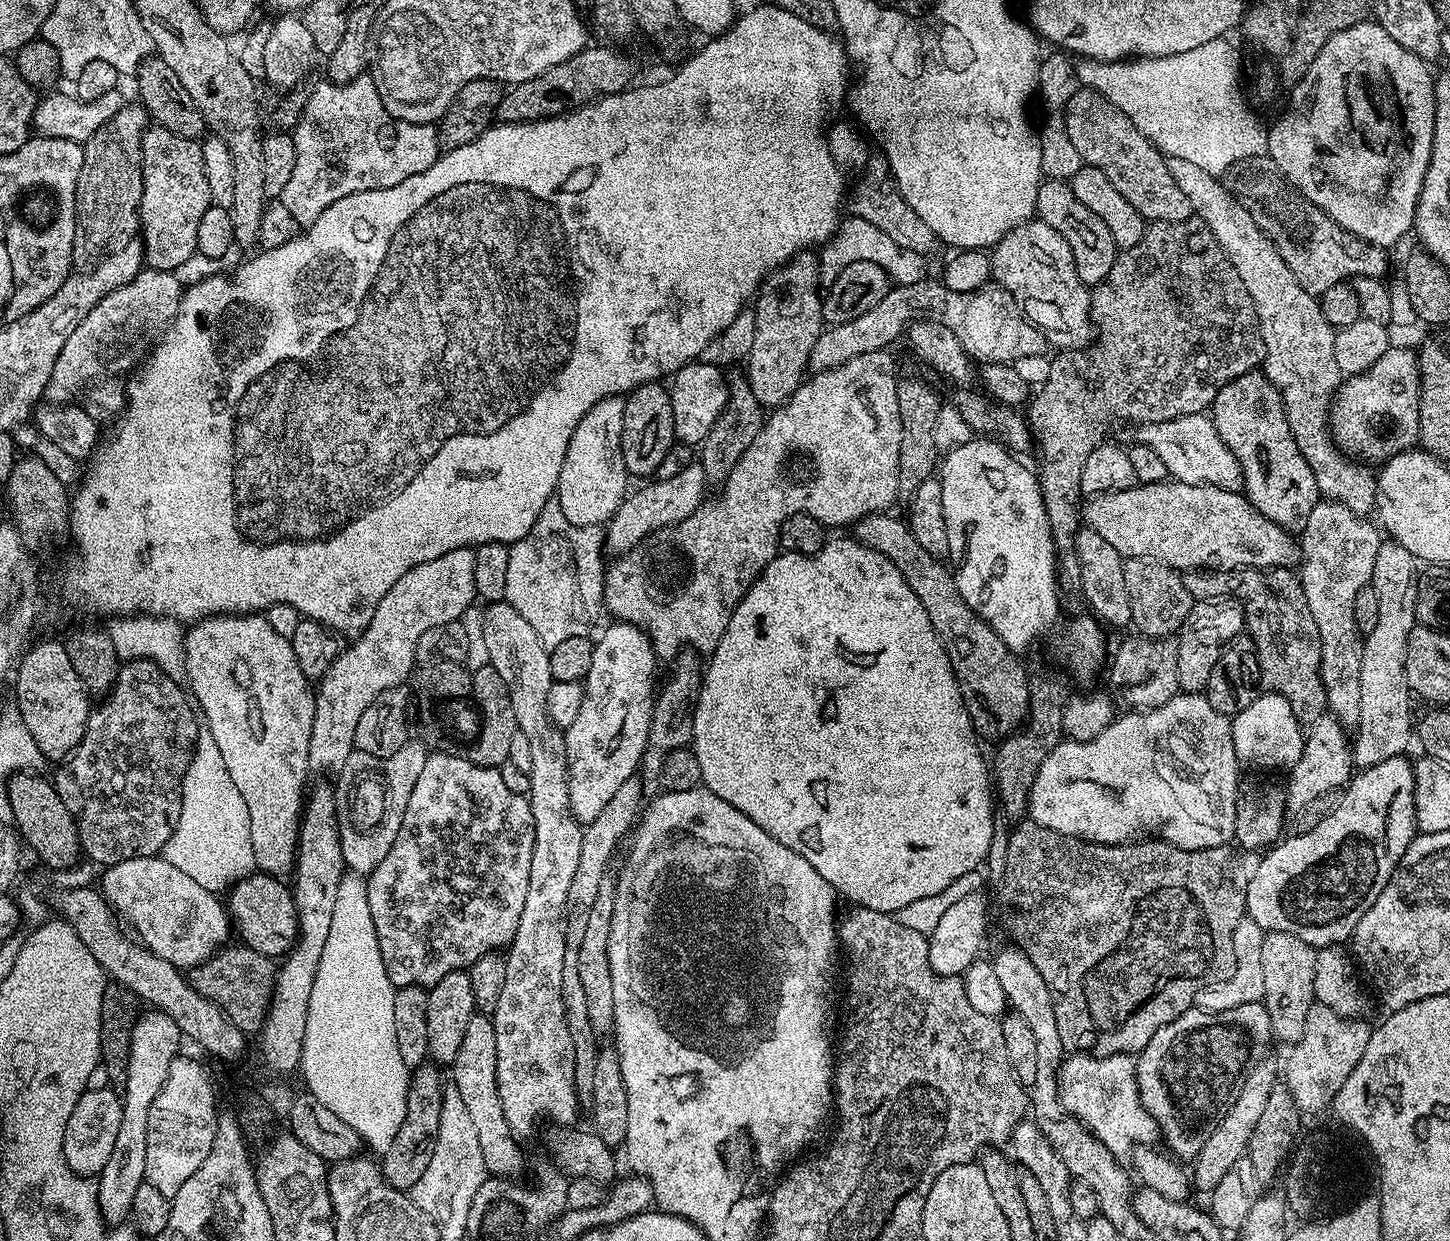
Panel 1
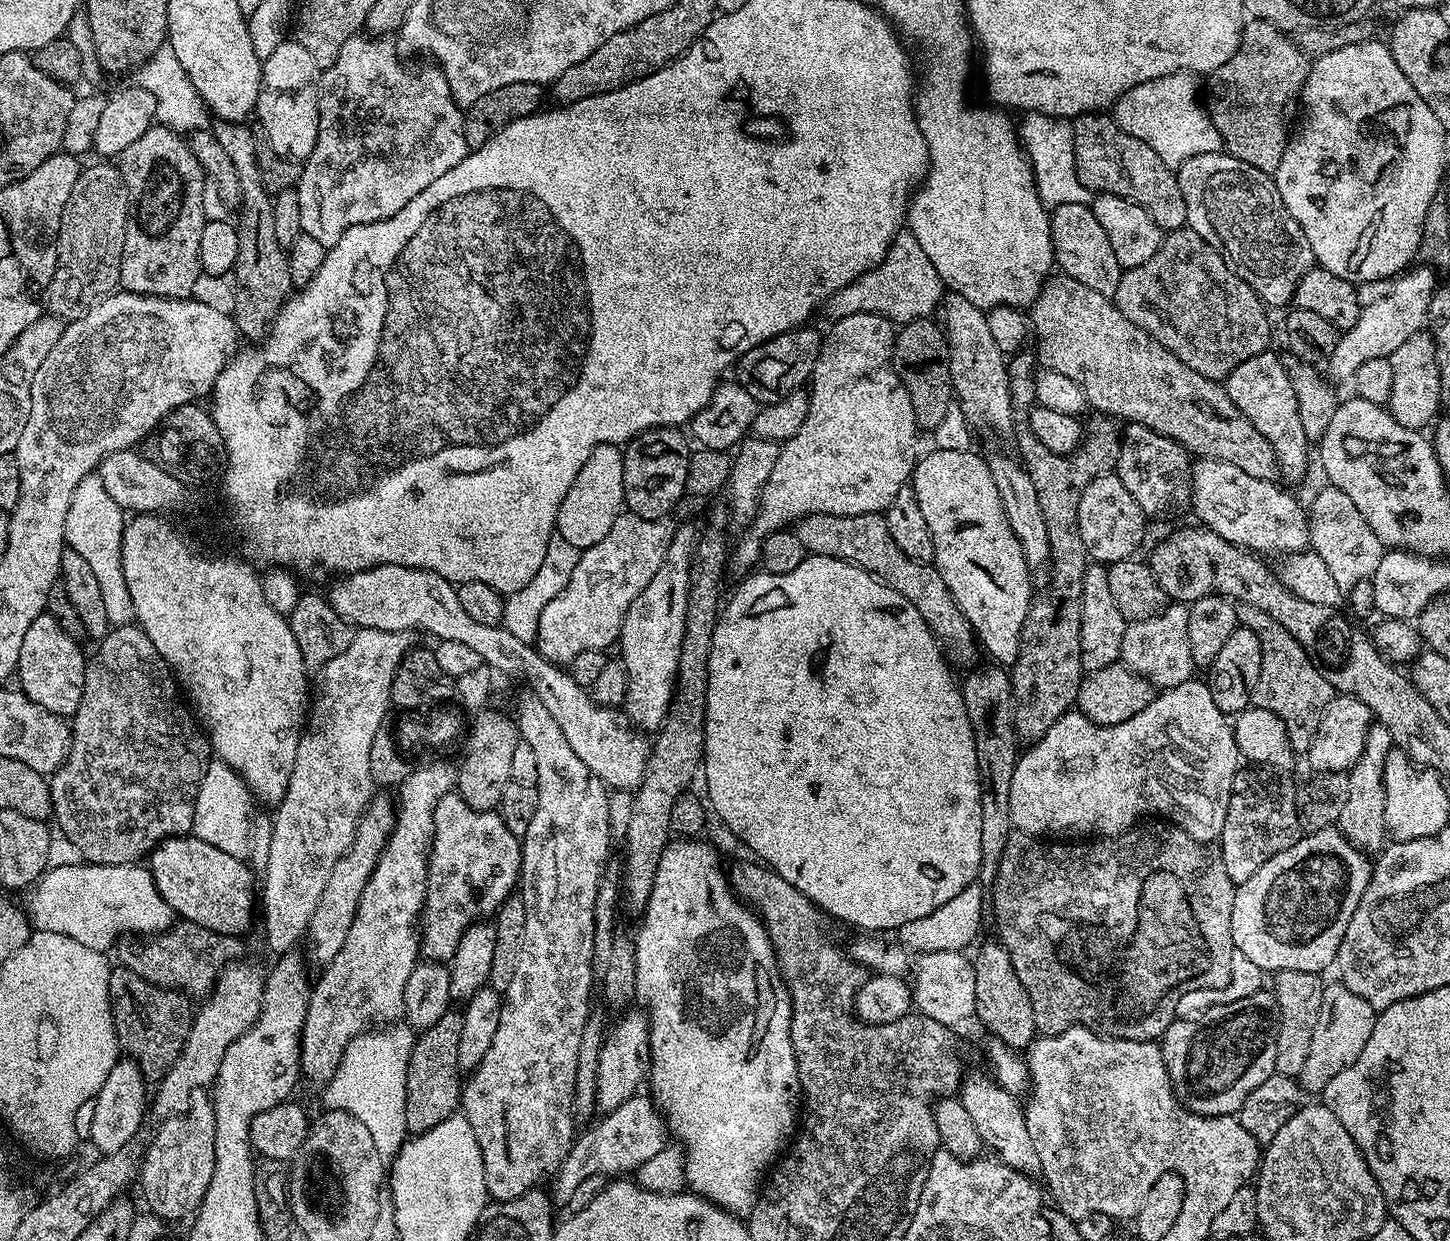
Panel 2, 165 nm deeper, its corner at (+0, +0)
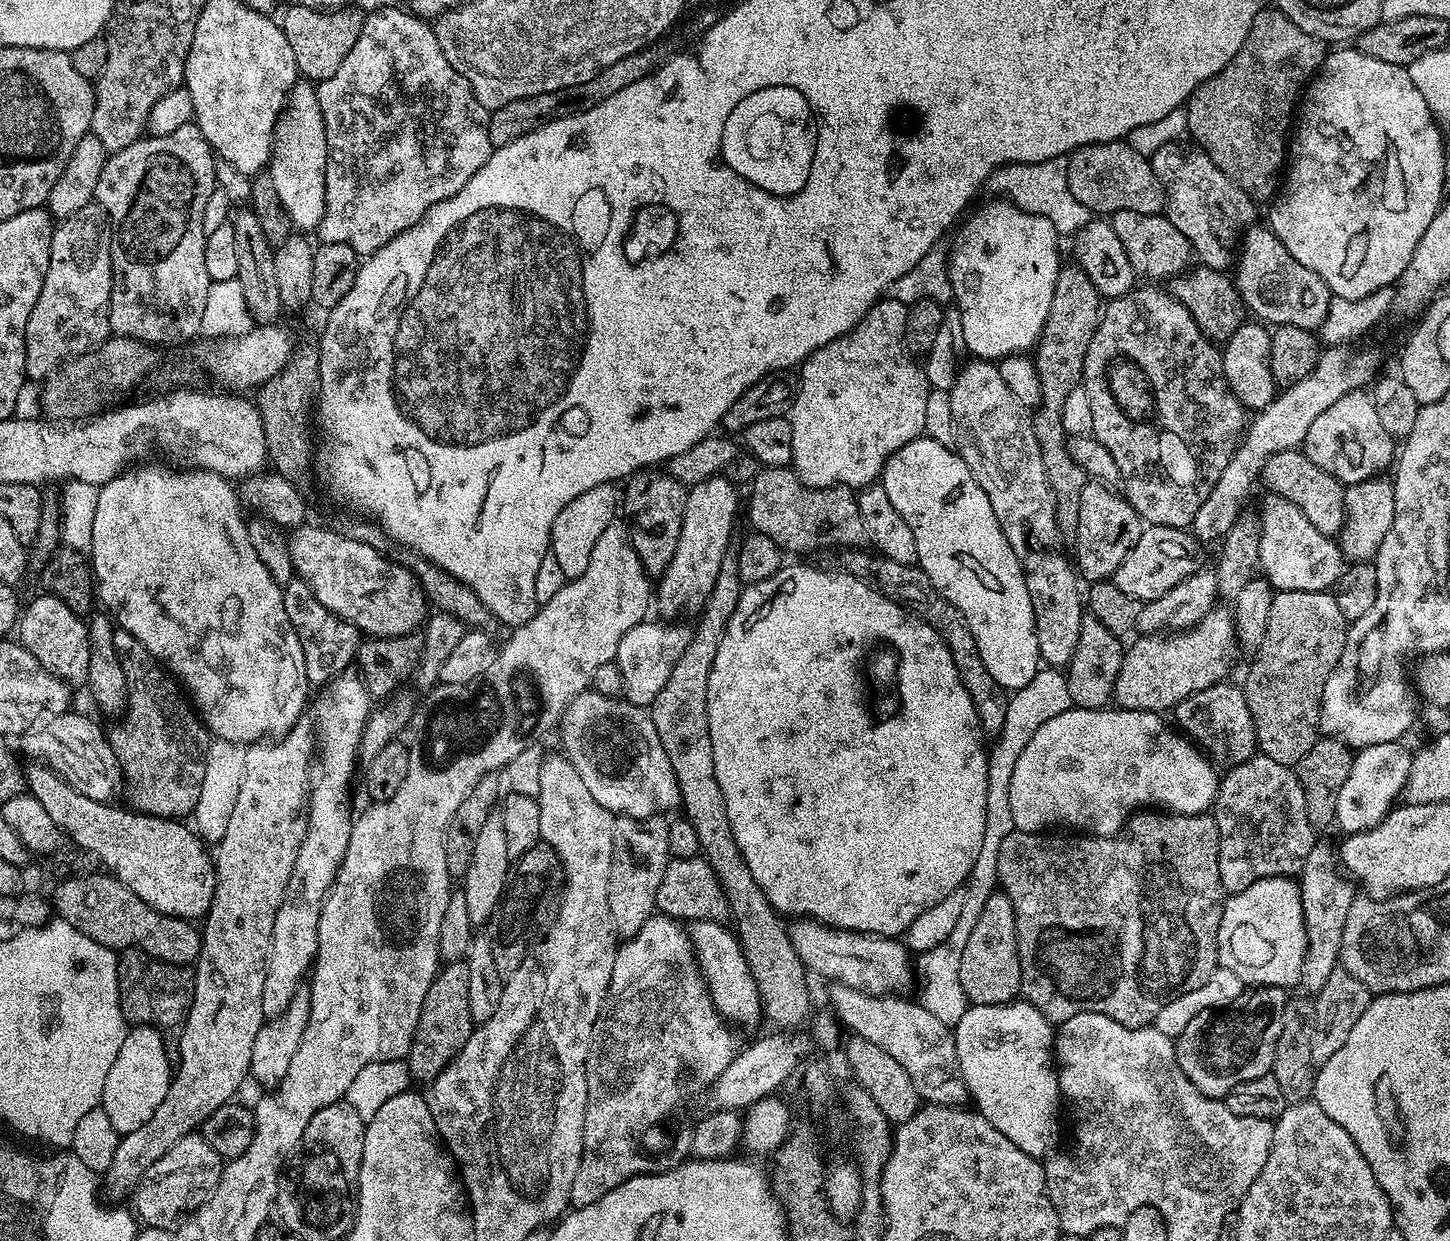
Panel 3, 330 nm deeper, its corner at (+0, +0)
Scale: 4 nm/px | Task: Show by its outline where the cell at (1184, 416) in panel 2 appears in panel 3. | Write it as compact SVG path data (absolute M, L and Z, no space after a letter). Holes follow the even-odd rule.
M1288 451L1274 454L1265 462L1262 473L1262 484L1269 488L1273 497L1290 502L1298 506L1310 518L1310 522L1322 534L1333 538L1339 537L1340 530L1346 519L1344 514L1344 489L1334 474L1326 474L1322 466L1314 466L1310 458L1302 451Z

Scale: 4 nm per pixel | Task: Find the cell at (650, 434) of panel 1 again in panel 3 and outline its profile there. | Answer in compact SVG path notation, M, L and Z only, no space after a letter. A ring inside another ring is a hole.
M666 470L634 472L628 477L623 488L622 508L623 511L624 508L628 511L627 519L631 521L632 545L644 571L649 577L658 578L670 564L670 558L674 556L674 550L678 546L678 534L682 530L688 488L677 482Z

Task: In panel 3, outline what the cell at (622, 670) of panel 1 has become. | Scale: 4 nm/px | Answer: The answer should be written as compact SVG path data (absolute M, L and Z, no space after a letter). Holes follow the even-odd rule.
M723 474L711 476L702 482L691 485L688 488L688 497L684 507L682 518L682 530L678 534L678 546L674 550L674 556L670 558L670 564L658 577L658 583L654 588L654 608L661 612L659 615L664 618L688 618L691 614L699 613L710 592L714 587L719 566L726 555L728 542L732 538L732 527L736 524L736 511L741 511L742 496L739 496L737 485L732 484Z

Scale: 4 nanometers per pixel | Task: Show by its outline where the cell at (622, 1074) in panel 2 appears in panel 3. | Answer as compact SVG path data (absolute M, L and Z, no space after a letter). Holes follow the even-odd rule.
M654 914L646 926L617 947L614 974L610 974L610 986L596 1019L592 1049L586 1062L586 1126L582 1162L578 1174L574 1174L574 1186L570 1186L572 1208L590 1206L590 1202L598 1202L602 1194L610 1194L614 1186L622 1186L622 1182L630 1178L657 1171L657 1157L646 1151L642 1143L644 1135L657 1127L663 1116L682 1107L684 1100L699 1092L700 1095L707 1093L726 1066L730 1066L738 1051L736 1036L731 1030L729 1021L714 1006L708 983L700 972L700 963L696 961L689 929L681 921Z

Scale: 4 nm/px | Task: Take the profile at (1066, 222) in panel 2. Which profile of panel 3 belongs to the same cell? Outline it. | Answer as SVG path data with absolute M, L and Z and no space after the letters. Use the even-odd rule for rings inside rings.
M1092 218L1088 224L1076 231L1074 241L1076 241L1075 263L1079 264L1086 274L1086 278L1090 278L1090 282L1094 282L1101 297L1120 296L1117 300L1112 300L1109 304L1107 301L1103 305L1100 323L1096 325L1096 333L1090 338L1088 347L1082 352L1082 356L1084 356L1084 364L1082 360L1082 376L1084 372L1082 386L1086 390L1086 398L1090 398L1090 410L1094 417L1092 435L1098 442L1102 442L1102 446L1106 446L1106 450L1110 450L1114 462L1118 462L1123 495L1145 525L1157 524L1158 526L1187 529L1195 518L1195 514L1198 513L1198 508L1206 502L1207 496L1214 490L1215 483L1222 475L1222 470L1225 470L1226 464L1230 462L1231 456L1242 440L1246 429L1246 417L1244 418L1246 409L1226 382L1223 355L1219 351L1211 352L1211 348L1214 348L1214 341L1200 329L1198 322L1194 322L1194 314L1190 314L1190 310L1186 310L1186 306L1182 306L1182 302L1178 302L1171 291L1163 292L1160 289L1163 287L1160 286L1144 286L1148 288L1136 288L1133 292L1128 292L1132 288L1132 283L1137 283L1138 277L1130 266L1130 258L1126 258L1126 250L1122 247L1118 234L1114 234L1112 225L1107 219ZM1172 412L1176 414L1174 428L1170 428L1170 414Z

